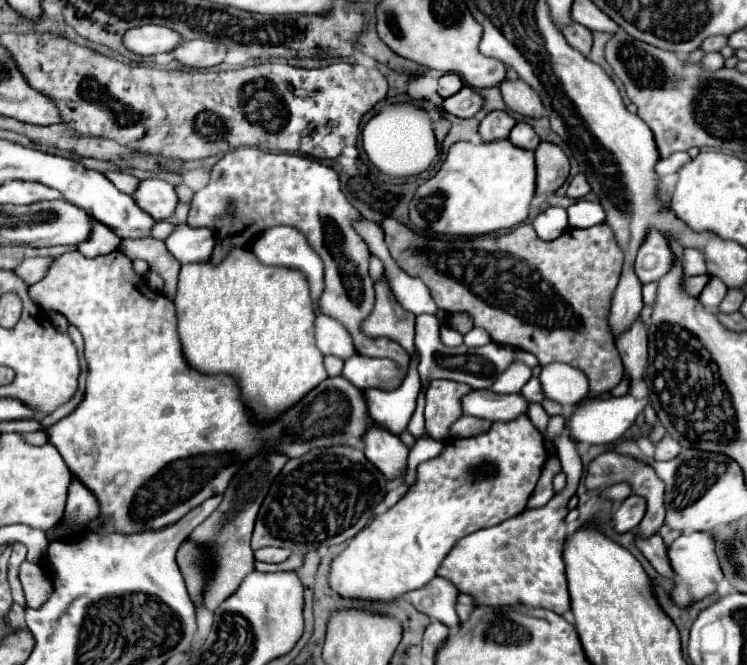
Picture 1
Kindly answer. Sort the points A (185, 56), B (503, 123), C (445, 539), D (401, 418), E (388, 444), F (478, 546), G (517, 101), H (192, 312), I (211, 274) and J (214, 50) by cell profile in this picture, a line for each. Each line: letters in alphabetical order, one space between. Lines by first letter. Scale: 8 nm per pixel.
A J
B
C
D
E
F
G
H I

